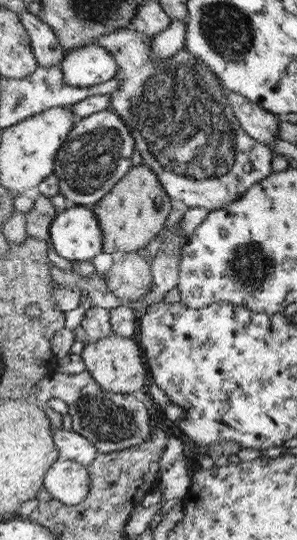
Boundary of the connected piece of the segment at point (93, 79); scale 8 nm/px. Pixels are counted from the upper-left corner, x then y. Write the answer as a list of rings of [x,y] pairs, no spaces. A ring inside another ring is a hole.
[[[99,44],[73,49],[62,64],[65,80],[71,86],[94,87],[113,80],[122,70],[110,48]]]

